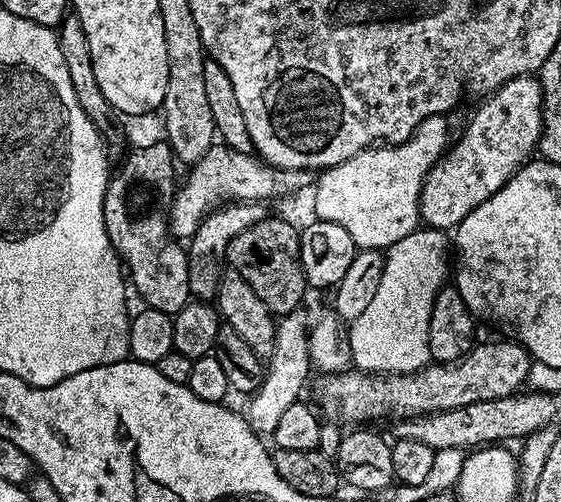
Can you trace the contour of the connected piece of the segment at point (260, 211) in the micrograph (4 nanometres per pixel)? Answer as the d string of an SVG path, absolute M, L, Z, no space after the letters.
M233 202L224 204L208 213L197 228L197 232L186 243L187 263L189 264L189 292L192 299L211 302L214 299L219 279L225 269L227 247L238 234L244 234L258 222L269 217L268 207L261 202Z

